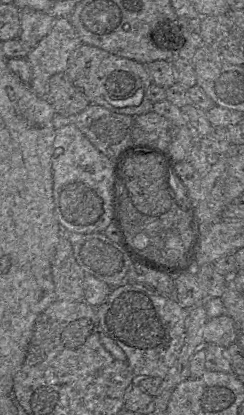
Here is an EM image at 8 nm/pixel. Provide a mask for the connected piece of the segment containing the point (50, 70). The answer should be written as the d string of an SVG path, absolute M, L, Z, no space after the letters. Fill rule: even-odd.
M57 18L48 35L26 57L32 70L29 86L37 96L46 98L49 79L67 71L68 60L80 44L69 18Z

